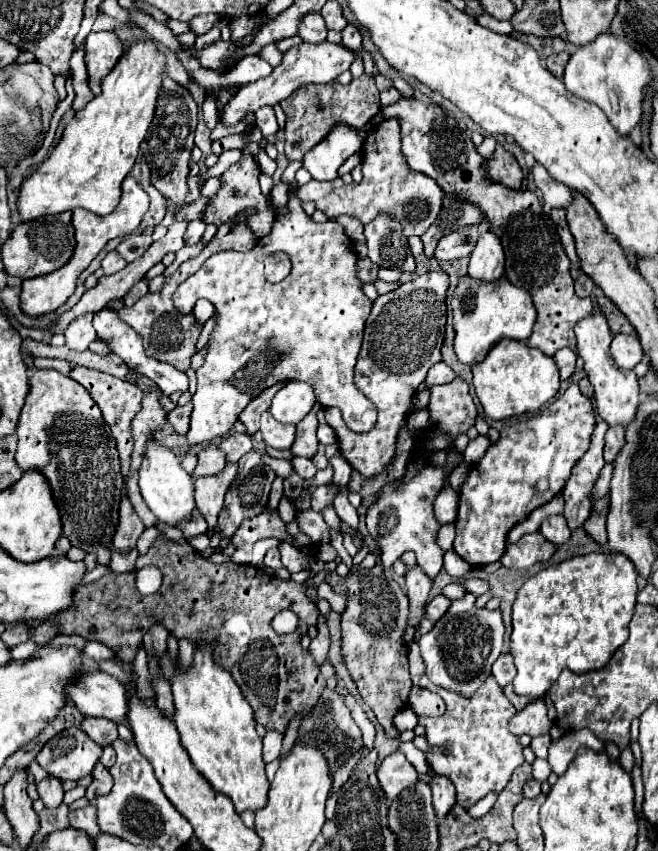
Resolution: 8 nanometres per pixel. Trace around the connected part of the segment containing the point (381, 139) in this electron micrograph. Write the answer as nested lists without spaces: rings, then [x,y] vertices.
[[[396,117],[378,123],[364,139],[362,173],[364,179],[360,183],[354,183],[352,187],[346,185],[341,177],[332,181],[310,181],[308,185],[296,189],[296,197],[302,203],[314,201],[316,209],[326,213],[330,221],[336,221],[336,217],[340,215],[350,215],[366,225],[376,219],[376,215],[390,215],[402,225],[402,233],[406,237],[424,235],[426,229],[436,221],[442,209],[444,191],[428,175],[412,171],[408,167],[400,151],[400,121]]]

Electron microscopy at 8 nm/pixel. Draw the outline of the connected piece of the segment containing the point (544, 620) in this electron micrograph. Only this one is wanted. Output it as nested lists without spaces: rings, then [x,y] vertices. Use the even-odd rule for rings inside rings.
[[[588,553],[582,557],[572,557],[558,565],[550,565],[530,577],[520,587],[512,607],[514,631],[510,653],[514,655],[514,665],[518,667],[518,675],[512,681],[516,695],[526,695],[530,699],[542,697],[558,679],[562,669],[588,673],[604,667],[612,653],[628,639],[628,623],[634,613],[636,593],[638,571],[634,563],[620,553]]]

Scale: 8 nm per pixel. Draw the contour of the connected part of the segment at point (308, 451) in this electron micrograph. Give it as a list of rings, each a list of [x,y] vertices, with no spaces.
[[[316,401],[312,411],[296,425],[296,441],[292,445],[292,455],[302,455],[312,459],[316,449],[318,449],[318,439],[316,439],[316,427],[318,427],[318,413],[322,411],[322,405]]]

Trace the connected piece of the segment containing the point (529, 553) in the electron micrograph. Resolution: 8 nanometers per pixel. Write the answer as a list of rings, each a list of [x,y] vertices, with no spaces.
[[[536,531],[536,533],[524,535],[514,545],[508,543],[500,563],[510,569],[528,569],[534,563],[548,561],[552,557],[552,553],[554,553],[554,545],[548,543],[548,539],[544,539],[544,535],[540,535]]]

